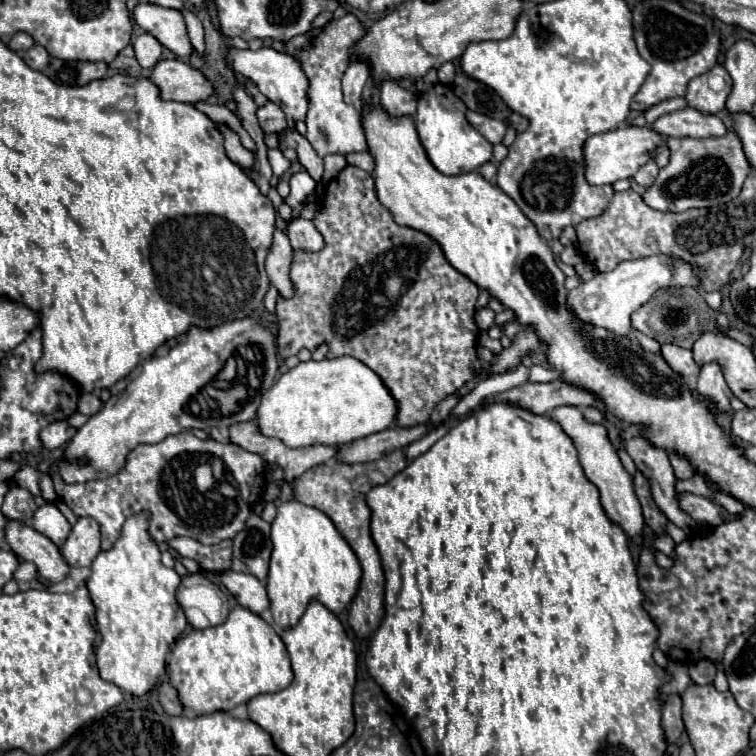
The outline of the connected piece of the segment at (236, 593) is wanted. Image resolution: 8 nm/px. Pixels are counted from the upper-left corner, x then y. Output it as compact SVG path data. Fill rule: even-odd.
M225 570L221 574L221 582L229 590L229 594L237 600L237 604L251 610L253 614L261 614L263 610L269 608L267 590L253 574Z

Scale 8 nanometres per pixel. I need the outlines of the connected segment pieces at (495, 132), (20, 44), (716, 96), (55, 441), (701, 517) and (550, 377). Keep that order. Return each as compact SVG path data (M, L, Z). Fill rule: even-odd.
M467 112L467 120L491 142L491 144L499 144L505 136L505 122L501 120L493 120L493 118L487 118L485 114L475 114L475 112Z
M17 32L17 34L11 38L11 42L9 42L9 48L15 50L15 52L19 52L19 50L29 50L31 46L33 46L33 38L31 38L29 34L25 34L25 32Z
M717 64L709 72L705 72L689 82L685 98L691 108L705 112L705 114L715 114L717 110L725 108L725 100L727 100L729 92L731 92L731 76L727 74L727 70L723 70L721 64ZM711 78L719 78L723 82L723 86L719 86L719 90L713 88Z
M61 420L61 422L51 422L49 426L45 426L39 432L39 438L45 448L55 450L55 448L65 446L73 438L73 434L75 434L75 428L69 426L67 420Z
M683 492L683 494L679 494L679 502L681 502L681 508L687 514L691 514L691 518L699 524L719 526L719 522L727 522L727 518L735 518L735 514L729 514L723 506L719 506L717 502L713 502L707 496Z
M531 366L531 376L529 376L531 382L553 382L553 380L557 380L557 378L561 378L561 374L559 374L559 370L555 370L555 368Z

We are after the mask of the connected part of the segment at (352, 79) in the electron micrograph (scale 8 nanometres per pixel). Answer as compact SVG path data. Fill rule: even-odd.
M353 60L351 66L347 68L345 76L343 76L343 94L345 94L345 102L353 106L359 106L361 102L361 92L363 86L367 82L367 78L371 76L371 66L367 60Z

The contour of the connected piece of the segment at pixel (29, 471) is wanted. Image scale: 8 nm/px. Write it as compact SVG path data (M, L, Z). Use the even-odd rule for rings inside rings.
M22 464L21 470L14 476L16 484L29 490L34 496L41 496L39 488L40 472L37 468Z

